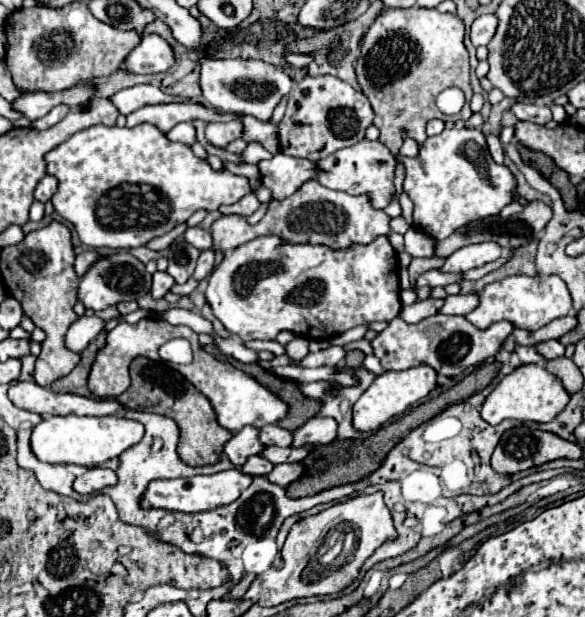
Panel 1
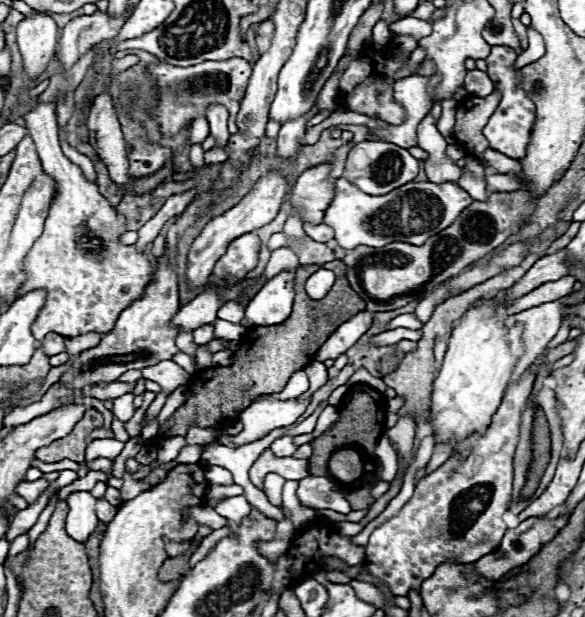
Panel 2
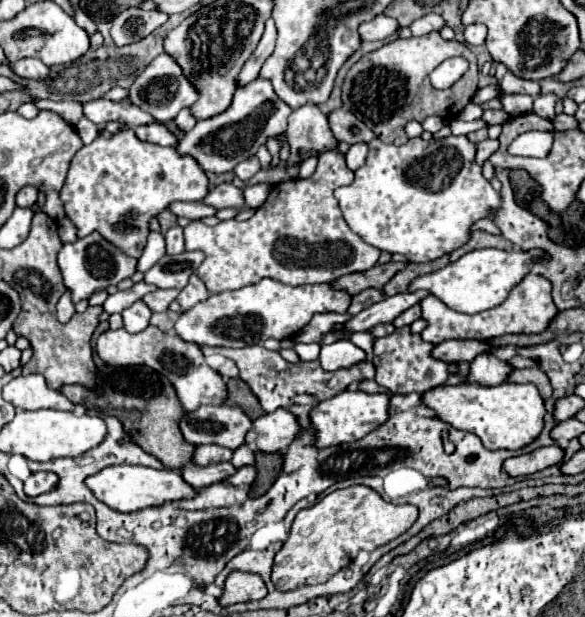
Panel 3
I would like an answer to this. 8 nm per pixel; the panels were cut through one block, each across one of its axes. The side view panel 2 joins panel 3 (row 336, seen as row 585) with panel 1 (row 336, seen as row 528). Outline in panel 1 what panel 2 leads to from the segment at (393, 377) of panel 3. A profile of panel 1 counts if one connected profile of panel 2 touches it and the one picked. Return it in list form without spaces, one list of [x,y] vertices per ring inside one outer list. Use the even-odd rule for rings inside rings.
[[[436,314],[418,324],[406,324],[400,316],[392,318],[388,326],[374,336],[372,350],[374,356],[382,362],[384,370],[408,370],[420,364],[434,368],[442,376],[458,376],[470,366],[486,362],[498,352],[506,336],[512,332],[512,324],[504,320],[490,326],[488,330],[474,328],[464,316],[444,316]]]

